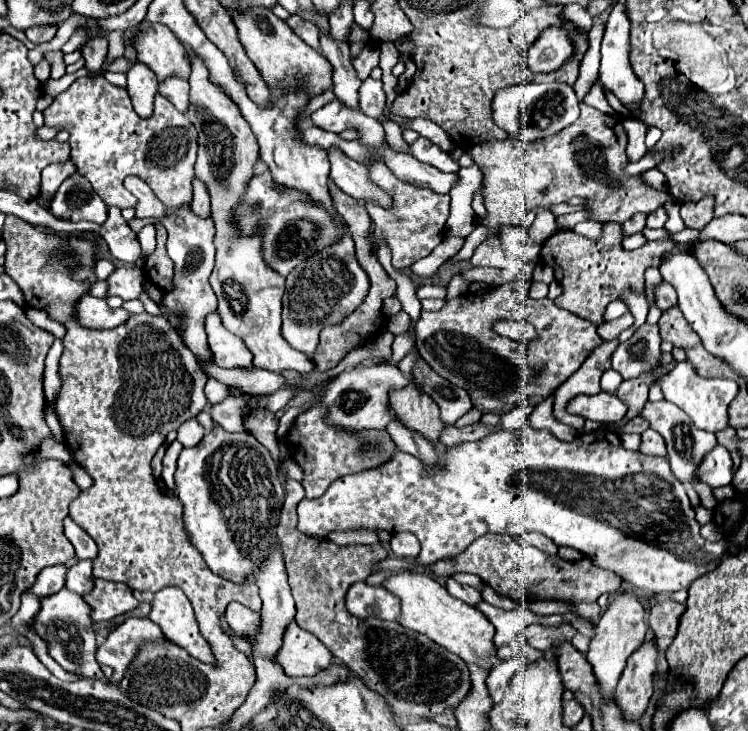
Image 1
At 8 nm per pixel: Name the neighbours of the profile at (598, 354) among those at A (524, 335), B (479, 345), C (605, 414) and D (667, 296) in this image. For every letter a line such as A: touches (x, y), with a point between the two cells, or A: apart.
A: apart
B: touches (579, 367)
C: touches (576, 396)
D: apart

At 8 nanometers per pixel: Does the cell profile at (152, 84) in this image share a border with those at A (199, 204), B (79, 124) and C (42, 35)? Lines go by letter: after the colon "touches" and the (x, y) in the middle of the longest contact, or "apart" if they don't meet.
A: apart
B: touches (134, 108)
C: apart

